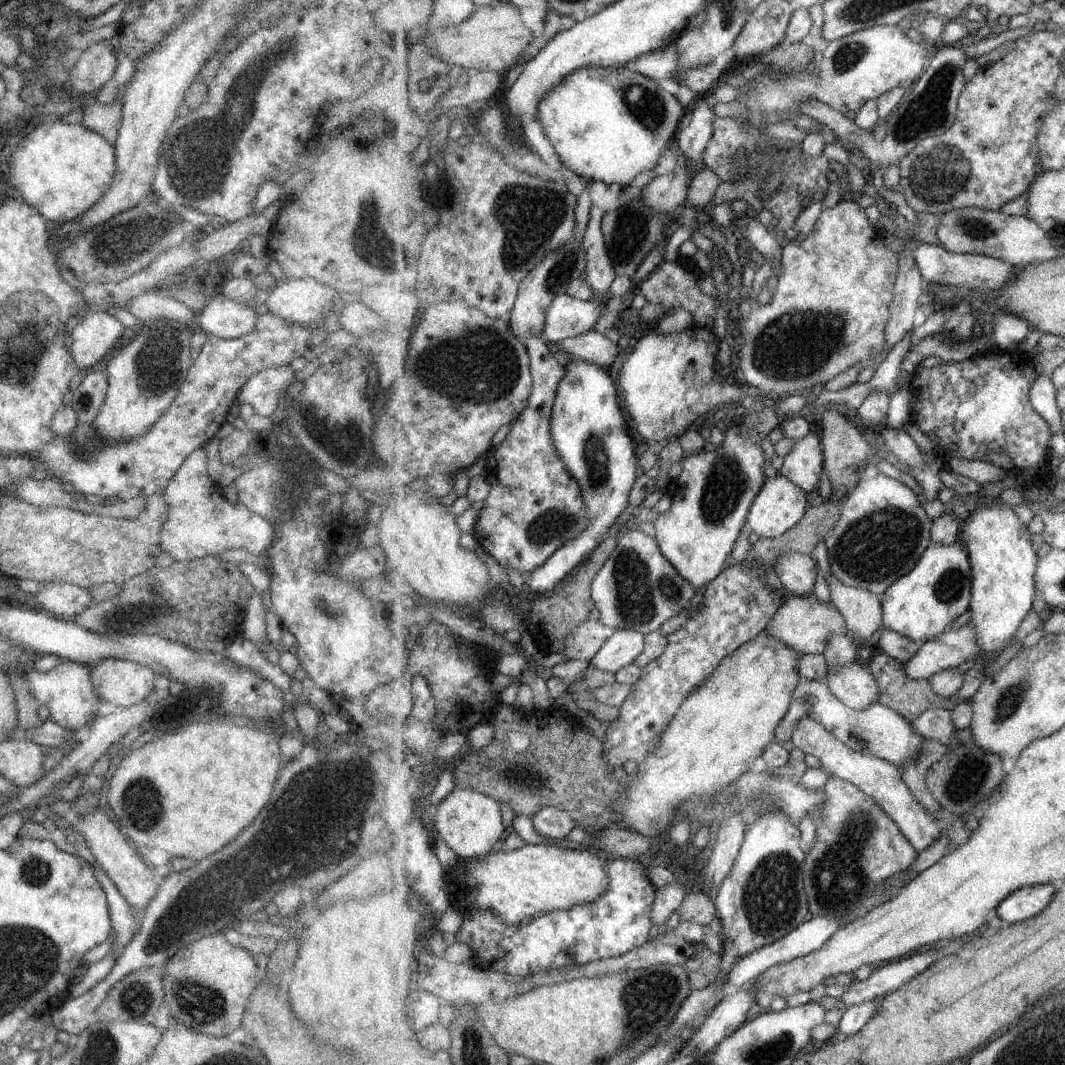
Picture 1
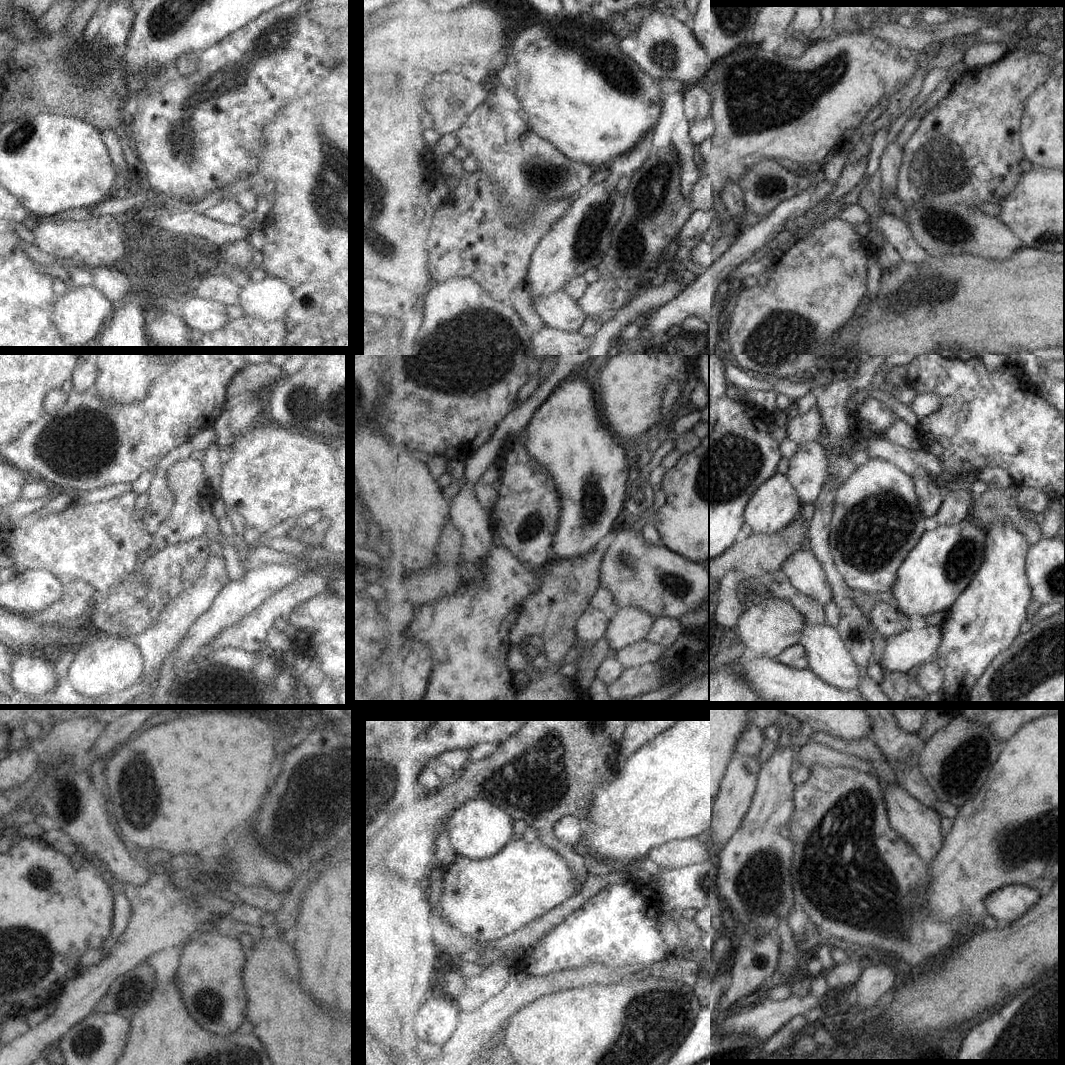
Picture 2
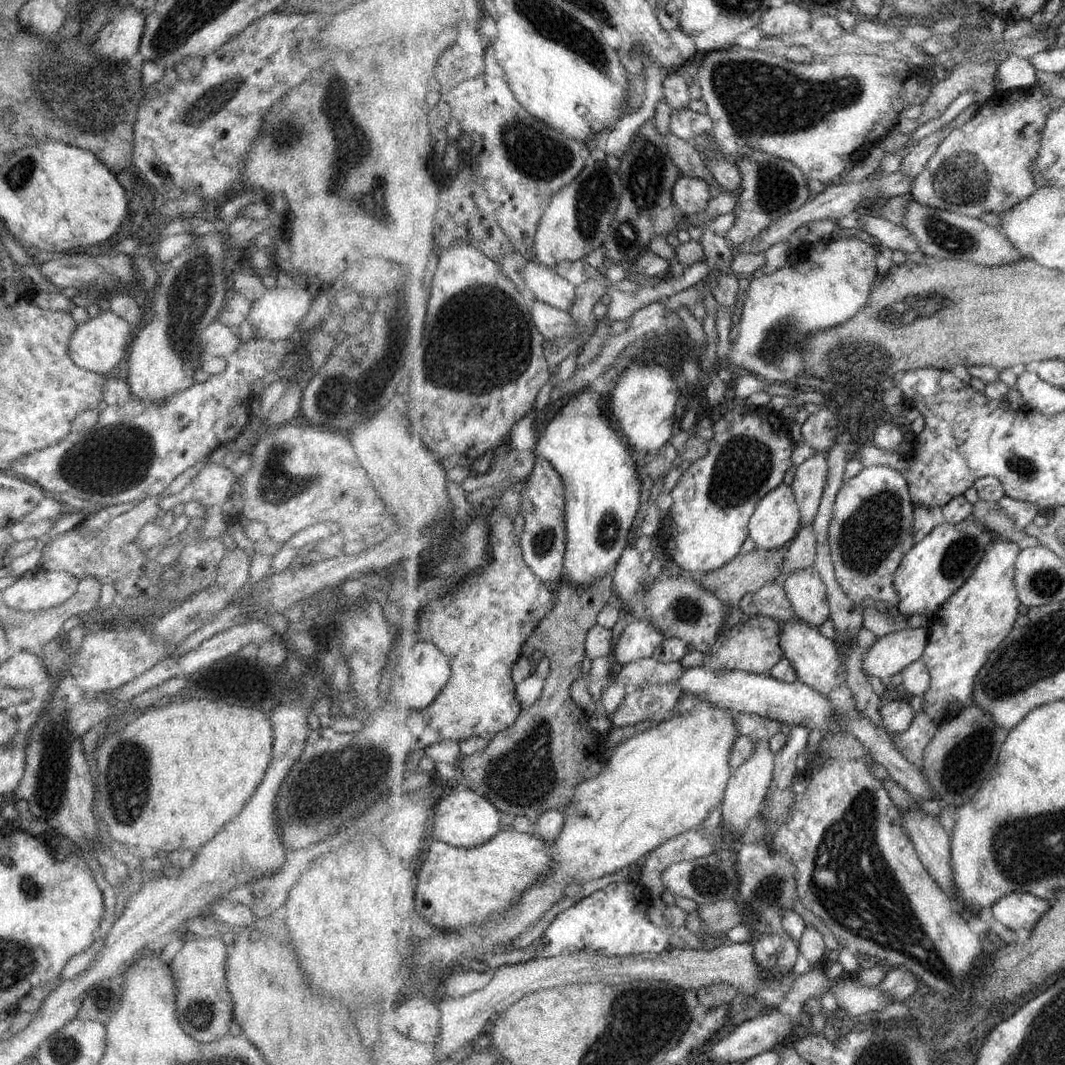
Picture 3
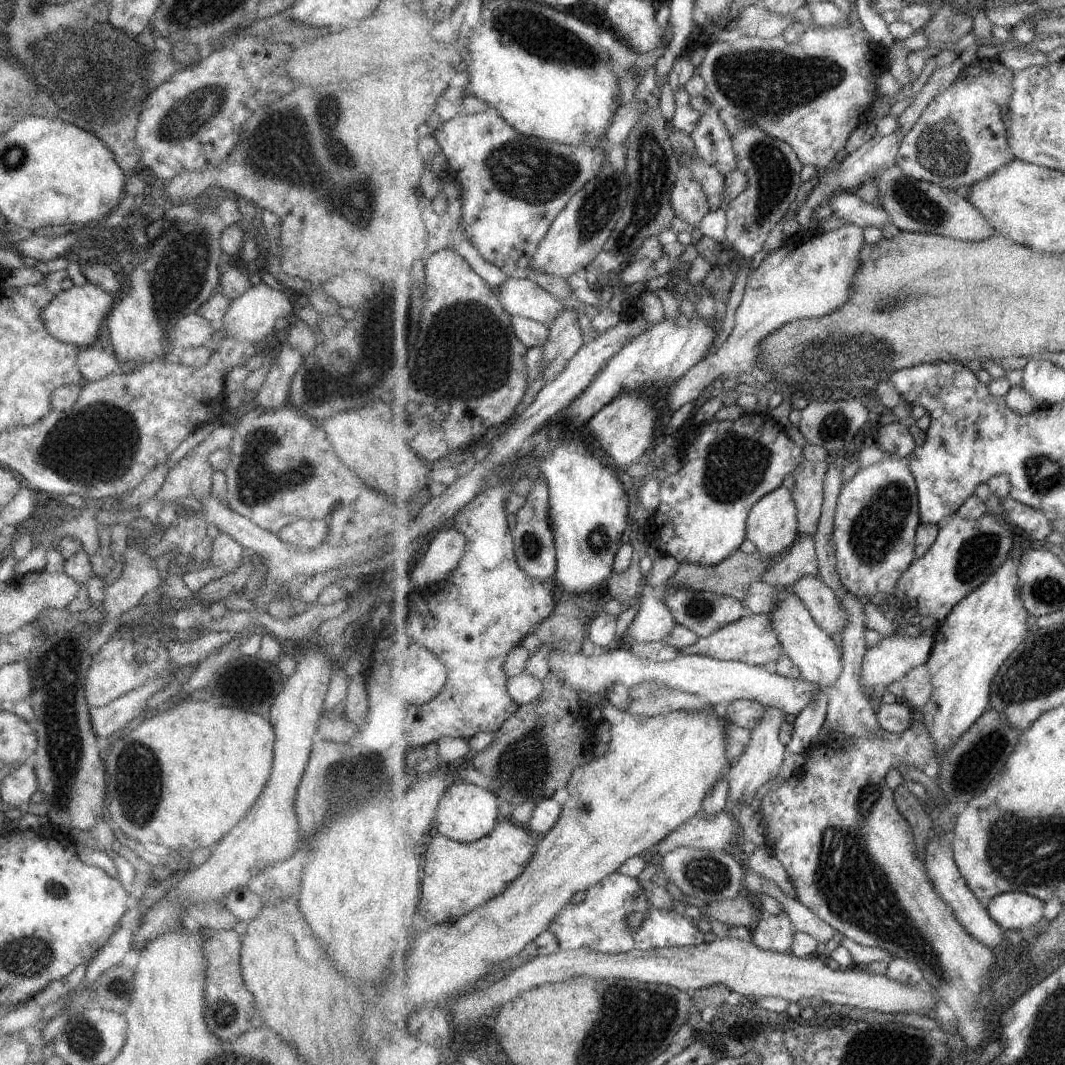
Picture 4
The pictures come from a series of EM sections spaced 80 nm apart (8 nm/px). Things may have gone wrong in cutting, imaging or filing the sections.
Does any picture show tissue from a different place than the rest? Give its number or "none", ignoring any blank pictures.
none

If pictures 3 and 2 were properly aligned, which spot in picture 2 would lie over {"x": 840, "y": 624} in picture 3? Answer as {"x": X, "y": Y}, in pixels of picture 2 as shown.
{"x": 846, "y": 616}

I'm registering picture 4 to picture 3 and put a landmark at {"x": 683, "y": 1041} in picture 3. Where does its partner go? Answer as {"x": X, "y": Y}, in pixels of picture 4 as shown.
{"x": 676, "y": 1037}

